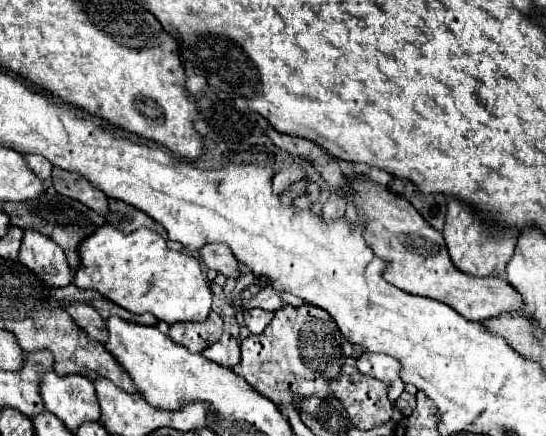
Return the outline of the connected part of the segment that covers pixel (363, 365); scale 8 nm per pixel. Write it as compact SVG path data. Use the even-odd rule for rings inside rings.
M362 353L356 363L358 371L376 379L382 379L388 385L390 401L396 401L404 391L404 381L400 379L400 363L394 357L384 353Z

